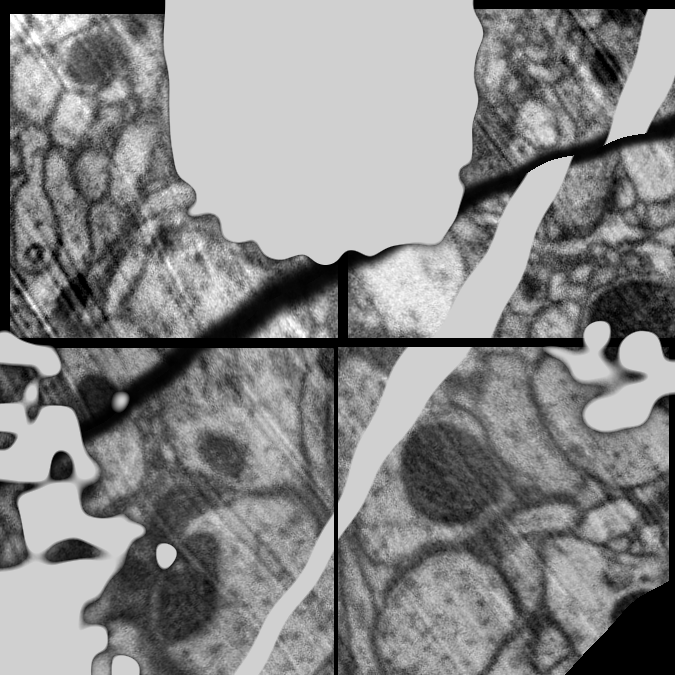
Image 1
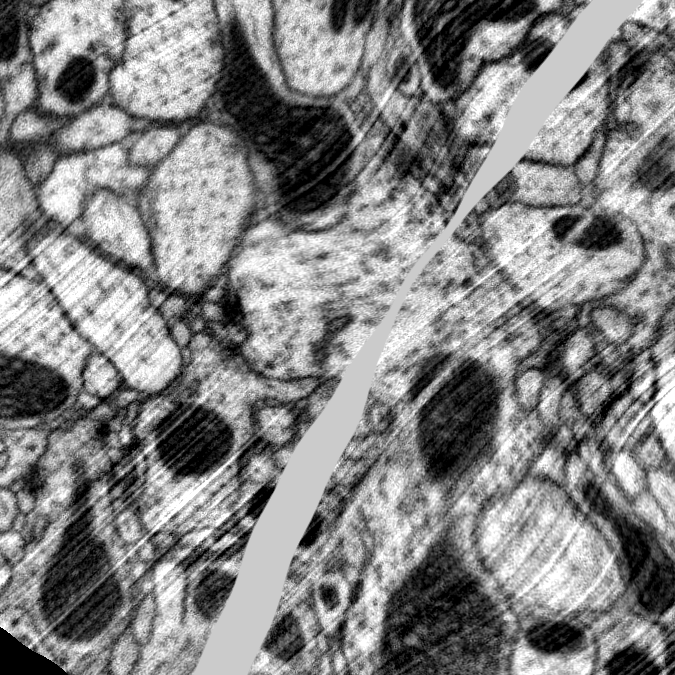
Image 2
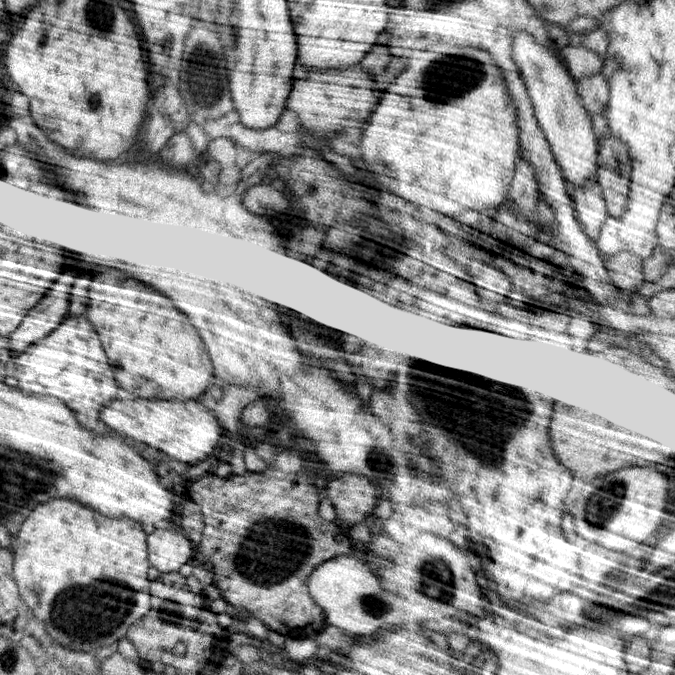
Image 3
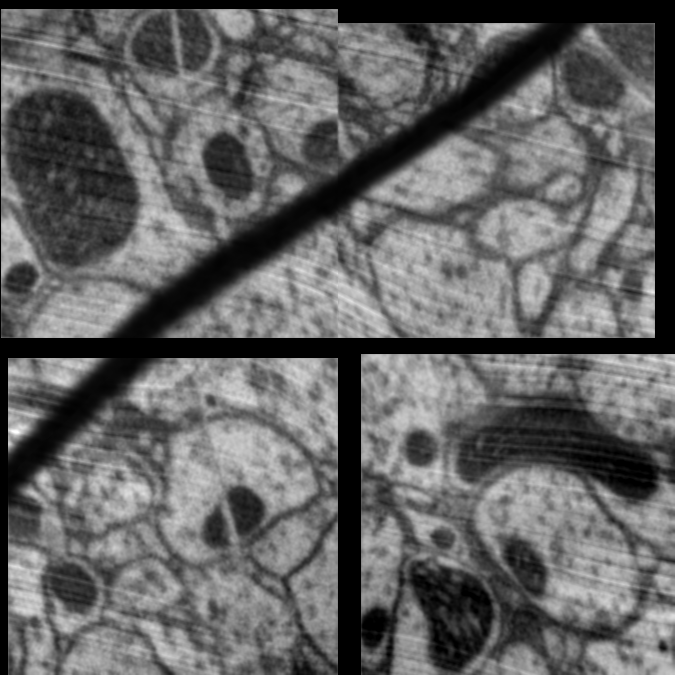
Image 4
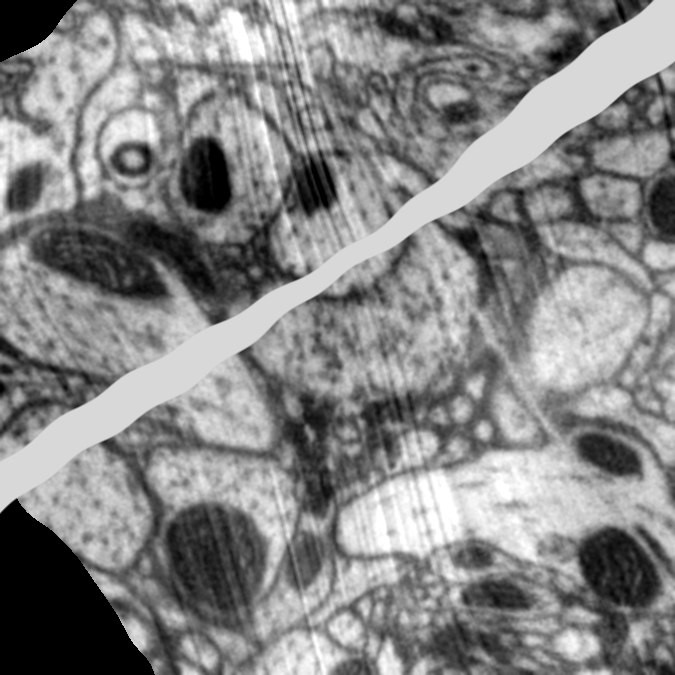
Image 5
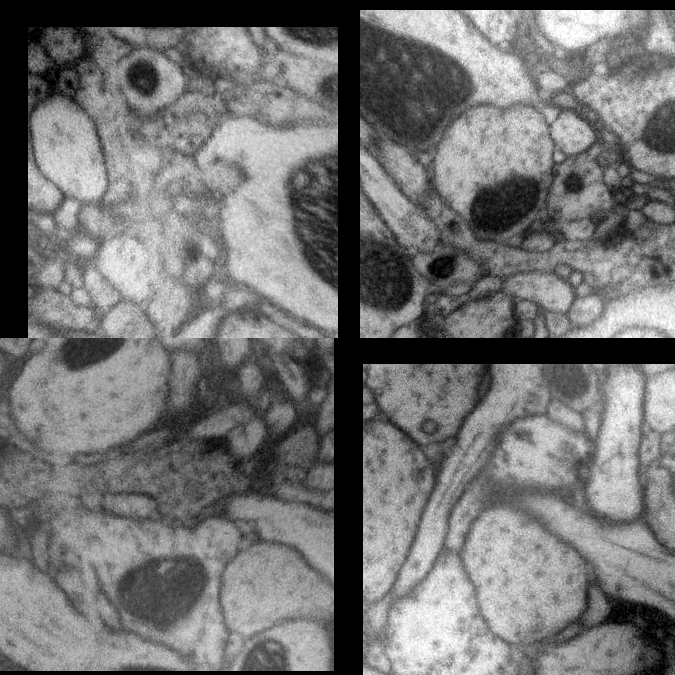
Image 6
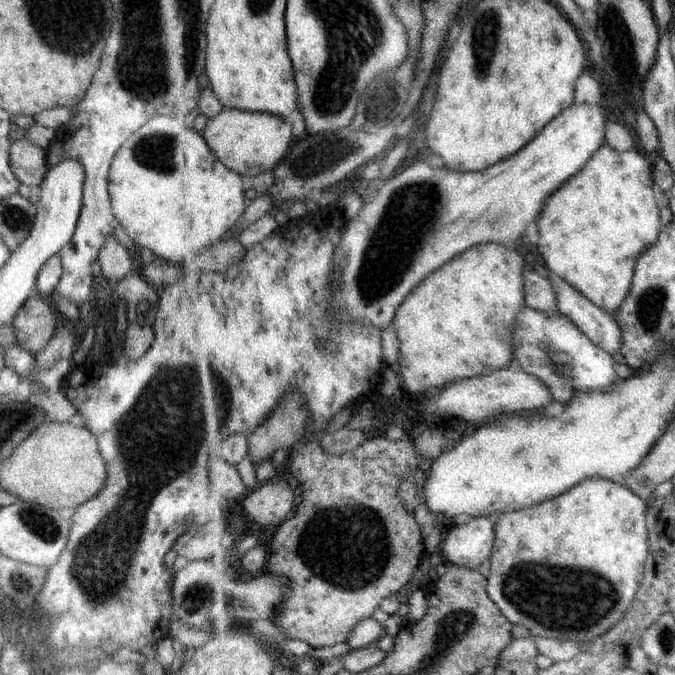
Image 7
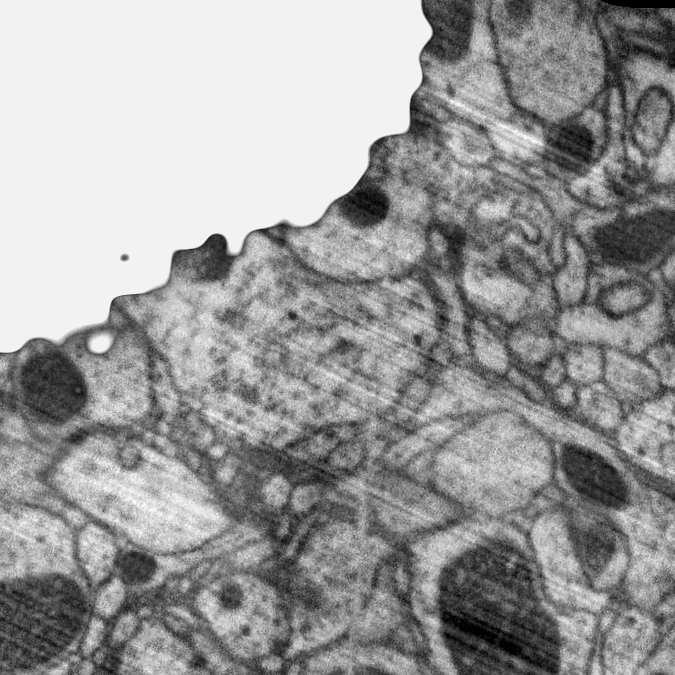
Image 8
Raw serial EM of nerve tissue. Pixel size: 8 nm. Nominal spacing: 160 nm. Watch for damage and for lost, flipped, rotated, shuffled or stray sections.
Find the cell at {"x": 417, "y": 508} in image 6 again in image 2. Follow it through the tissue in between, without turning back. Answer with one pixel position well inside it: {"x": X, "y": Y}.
{"x": 174, "y": 49}

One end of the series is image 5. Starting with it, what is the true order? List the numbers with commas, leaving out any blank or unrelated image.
5, 1, 8, 4, 2, 7, 3, 6

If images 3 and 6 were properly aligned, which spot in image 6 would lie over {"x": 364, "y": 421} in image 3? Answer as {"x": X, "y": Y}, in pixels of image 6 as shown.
{"x": 61, "y": 632}

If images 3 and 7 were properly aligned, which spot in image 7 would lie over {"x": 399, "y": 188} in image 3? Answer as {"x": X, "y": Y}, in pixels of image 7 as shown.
{"x": 207, "y": 226}

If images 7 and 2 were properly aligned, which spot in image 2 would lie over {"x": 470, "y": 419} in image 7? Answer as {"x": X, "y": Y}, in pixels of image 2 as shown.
{"x": 147, "y": 292}

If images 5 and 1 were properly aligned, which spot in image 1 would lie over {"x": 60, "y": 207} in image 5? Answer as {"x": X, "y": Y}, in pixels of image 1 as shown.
{"x": 151, "y": 619}

